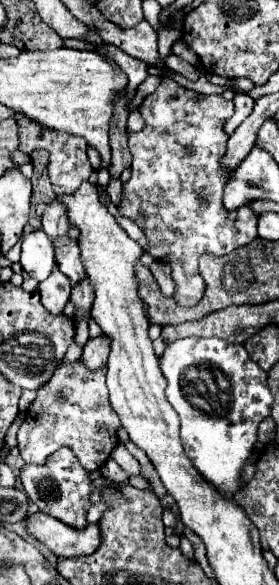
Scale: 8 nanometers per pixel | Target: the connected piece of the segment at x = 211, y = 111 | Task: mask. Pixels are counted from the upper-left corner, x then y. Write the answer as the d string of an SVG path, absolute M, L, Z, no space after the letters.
M162 80L154 94L146 96L140 104L140 114L146 122L144 130L128 136L128 148L132 152L132 178L124 184L124 196L120 200L118 212L134 220L150 240L150 256L170 264L172 276L176 280L176 302L184 308L198 304L204 298L204 280L198 274L198 258L202 254L224 256L240 246L250 244L256 234L258 216L242 206L228 212L222 206L222 192L232 174L226 174L220 168L220 158L226 152L228 136L222 130L222 124L234 114L234 102L224 100L222 96L204 96L196 100L194 90L180 86L176 80Z

